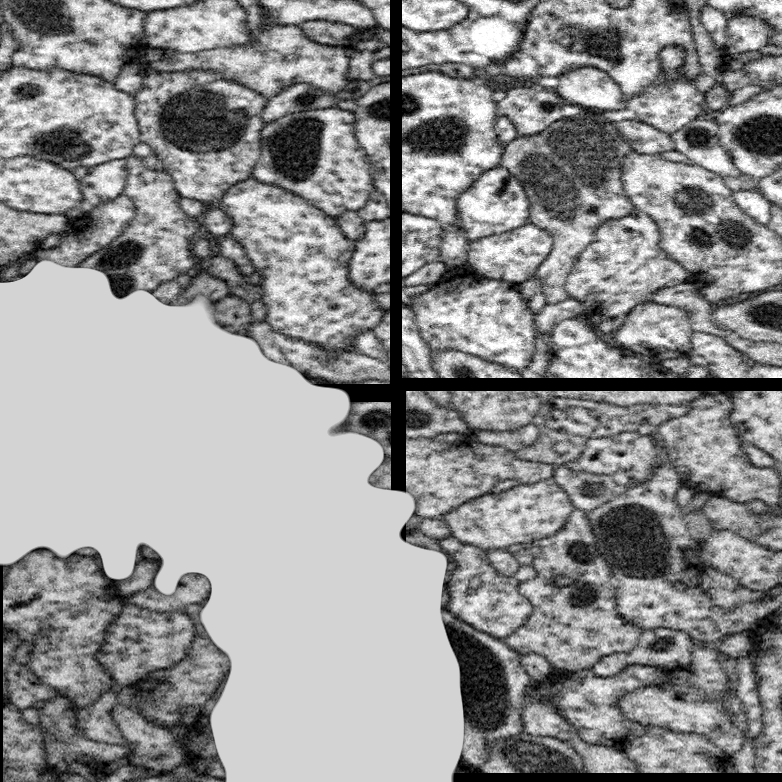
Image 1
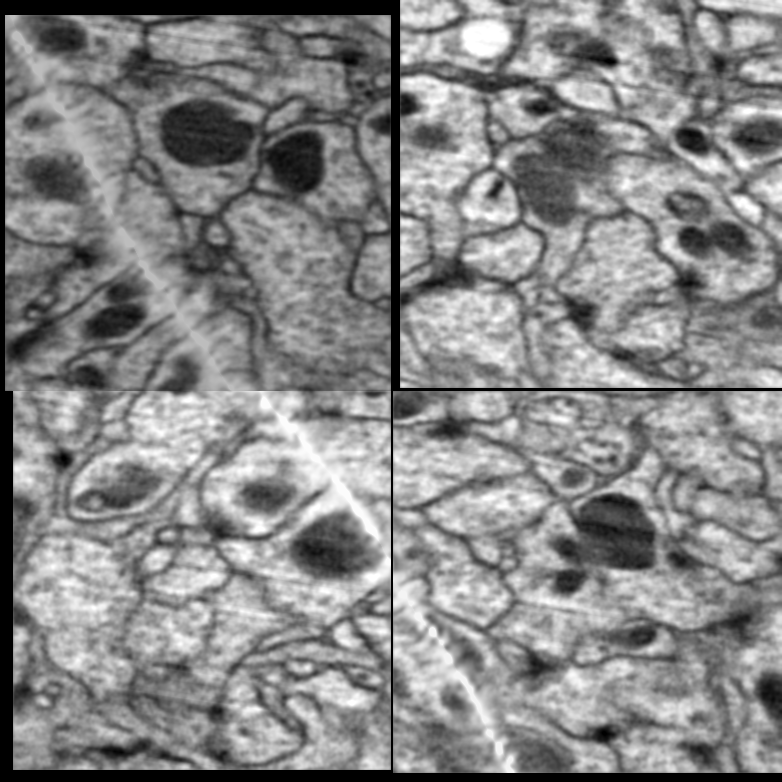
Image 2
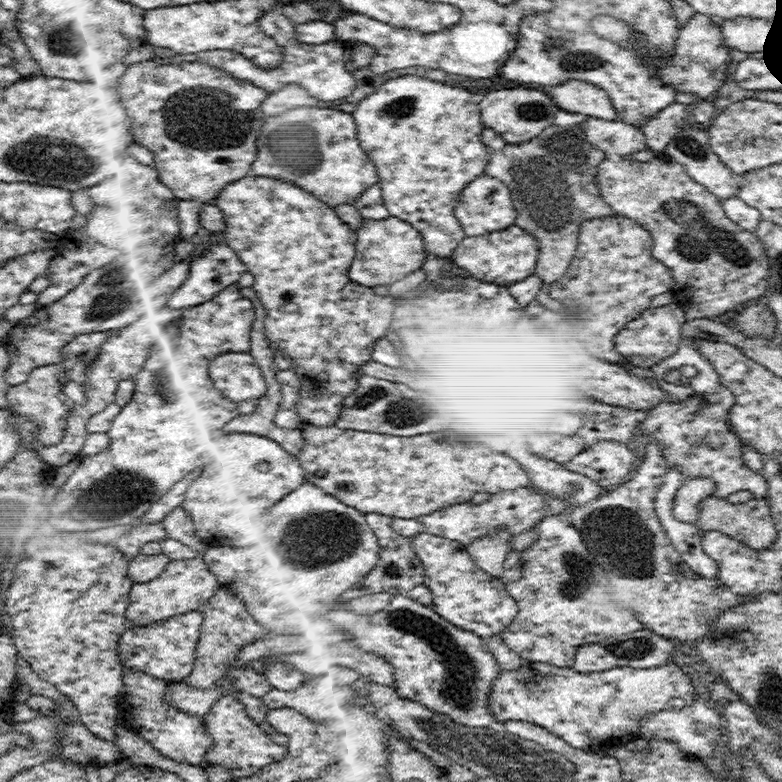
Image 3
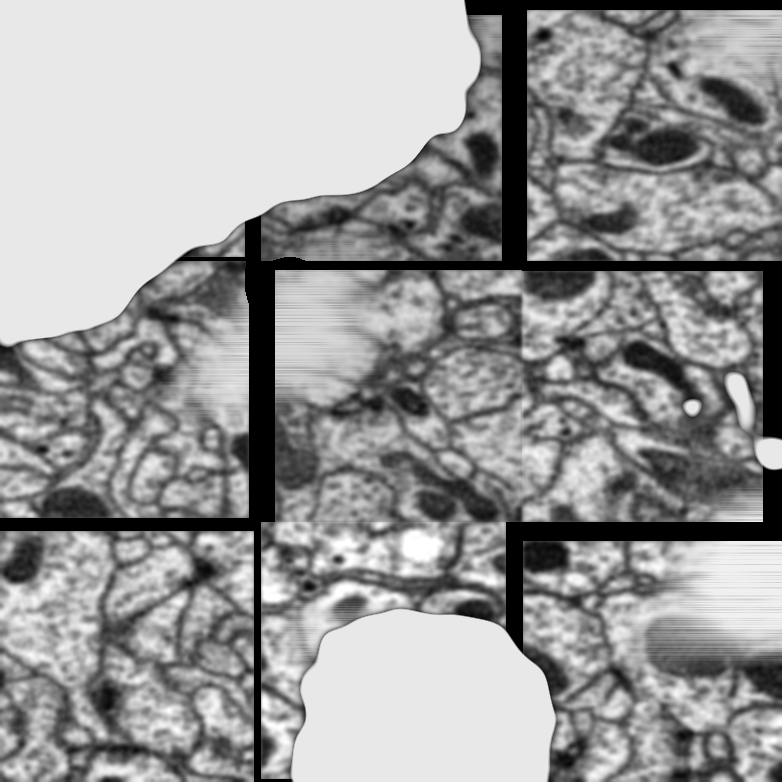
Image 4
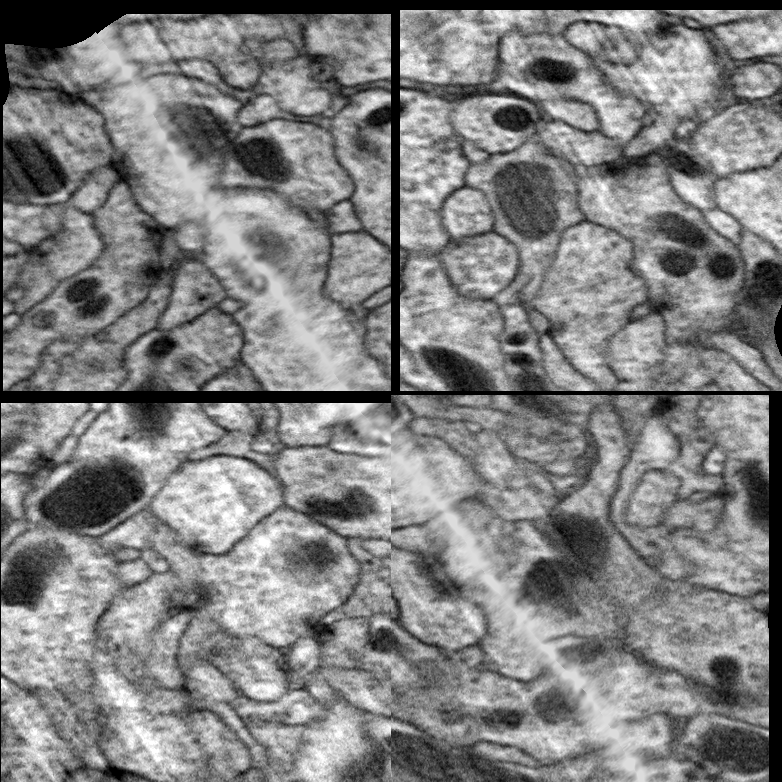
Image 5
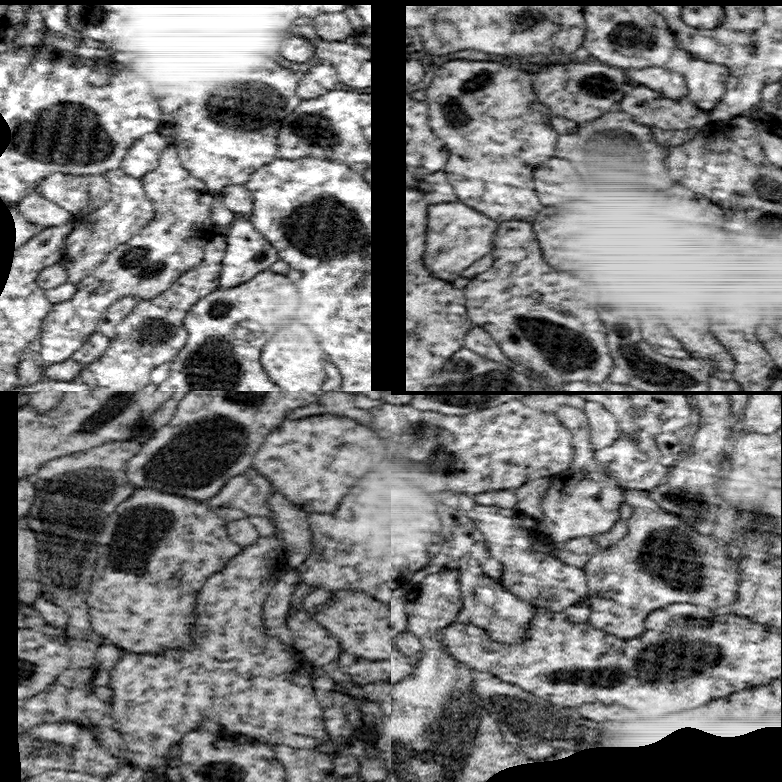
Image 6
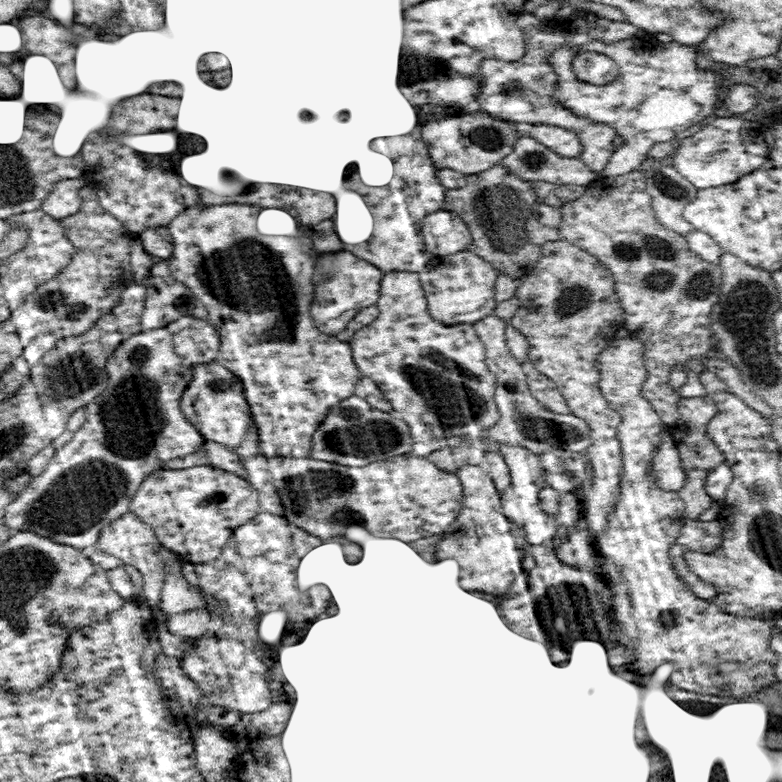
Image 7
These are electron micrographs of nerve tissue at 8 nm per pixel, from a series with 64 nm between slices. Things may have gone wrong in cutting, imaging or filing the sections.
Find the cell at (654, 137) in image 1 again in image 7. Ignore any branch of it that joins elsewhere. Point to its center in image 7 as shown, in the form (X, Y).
(531, 161)

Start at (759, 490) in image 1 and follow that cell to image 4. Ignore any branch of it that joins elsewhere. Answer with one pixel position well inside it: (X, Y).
(170, 392)

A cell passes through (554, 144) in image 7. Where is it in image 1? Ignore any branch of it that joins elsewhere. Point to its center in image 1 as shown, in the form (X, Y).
(589, 87)

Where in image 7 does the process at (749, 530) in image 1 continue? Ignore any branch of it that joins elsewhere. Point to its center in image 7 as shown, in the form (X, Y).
(706, 537)

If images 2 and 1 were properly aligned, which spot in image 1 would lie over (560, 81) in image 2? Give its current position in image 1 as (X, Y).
(568, 80)

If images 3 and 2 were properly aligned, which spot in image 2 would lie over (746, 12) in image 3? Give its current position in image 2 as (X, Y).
(752, 8)

